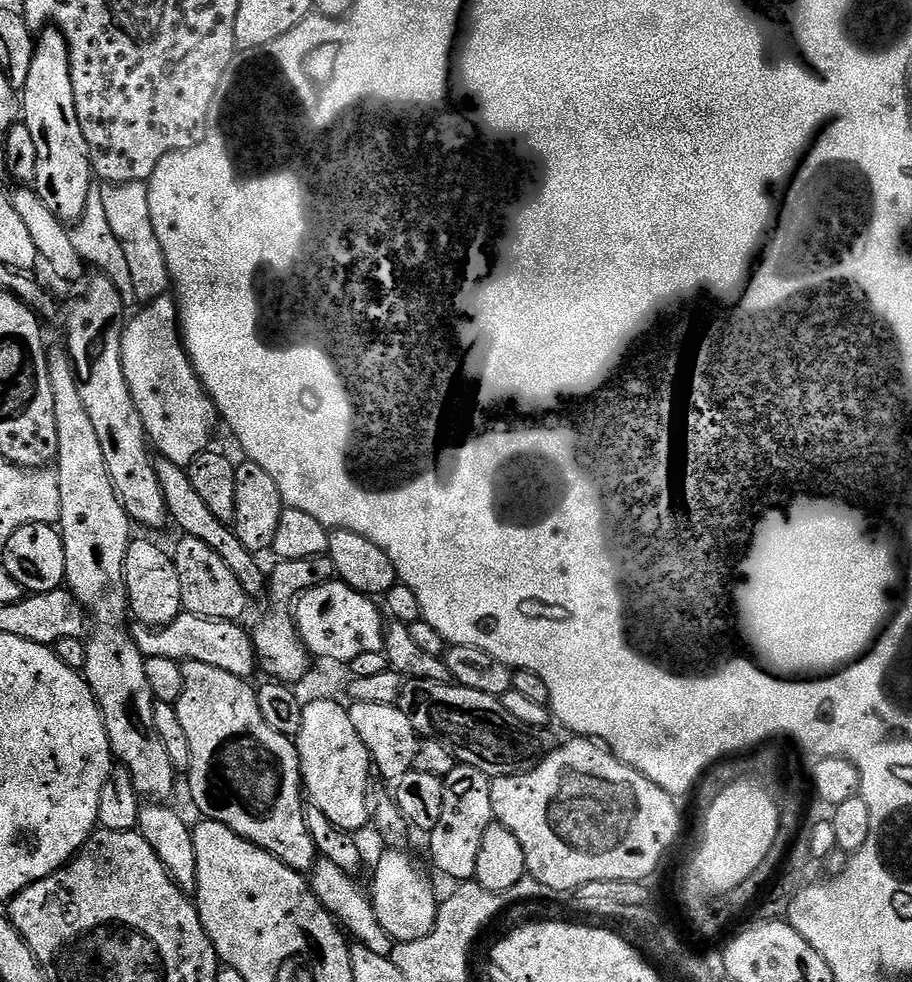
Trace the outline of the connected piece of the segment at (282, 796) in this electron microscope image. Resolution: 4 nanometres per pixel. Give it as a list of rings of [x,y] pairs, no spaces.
[[[189,660],[181,663],[182,670],[182,694],[178,698],[176,713],[178,722],[182,722],[182,730],[186,730],[186,739],[190,742],[190,762],[192,767],[190,775],[187,777],[188,788],[192,791],[192,800],[196,803],[196,808],[201,813],[201,817],[213,820],[219,824],[225,824],[234,834],[238,834],[243,840],[249,840],[251,844],[256,844],[262,850],[266,850],[274,858],[278,858],[287,868],[292,868],[301,874],[311,873],[316,867],[318,853],[314,846],[314,838],[310,838],[310,830],[306,826],[306,793],[304,791],[304,781],[300,775],[300,759],[298,750],[293,737],[286,734],[278,734],[278,730],[266,726],[266,718],[262,718],[262,710],[258,710],[258,698],[256,688],[248,685],[249,681],[242,676],[235,676],[226,670],[218,670],[218,666],[206,666],[206,662],[190,662]]]

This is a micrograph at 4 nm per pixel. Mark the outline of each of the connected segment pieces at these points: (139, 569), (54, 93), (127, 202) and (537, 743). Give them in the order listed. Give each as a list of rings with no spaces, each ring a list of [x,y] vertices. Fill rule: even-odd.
[[[133,539],[128,546],[126,566],[124,567],[128,606],[133,617],[136,616],[145,628],[161,628],[174,618],[178,618],[184,607],[182,602],[182,585],[178,582],[178,570],[175,559],[168,556],[156,544],[148,540]]]
[[[48,26],[35,37],[36,49],[30,62],[30,74],[26,74],[26,86],[22,90],[22,123],[34,137],[34,147],[38,150],[38,170],[34,191],[42,202],[46,202],[49,210],[65,225],[72,226],[83,218],[87,198],[94,185],[92,155],[86,146],[86,138],[82,134],[82,126],[78,122],[78,110],[74,106],[74,86],[70,78],[70,50],[66,38],[60,29]]]
[[[145,183],[104,184],[102,201],[108,224],[116,235],[130,269],[137,303],[145,304],[167,293],[170,286],[164,251],[153,233],[150,218],[149,192]],[[168,287],[168,288],[167,288]]]
[[[408,680],[404,689],[400,691],[398,707],[404,711],[406,718],[410,718],[410,726],[414,726],[417,737],[442,742],[442,746],[446,746],[446,750],[452,752],[457,762],[474,766],[490,778],[520,776],[524,772],[534,770],[546,755],[544,740],[540,737],[543,735],[525,728],[523,724],[510,718],[510,714],[506,714],[497,697],[478,694],[478,690],[463,688],[461,684],[455,682],[439,684],[425,680]]]

